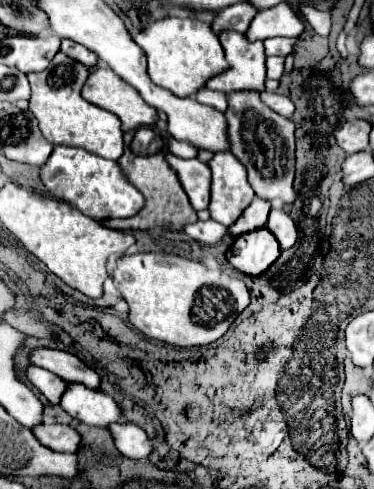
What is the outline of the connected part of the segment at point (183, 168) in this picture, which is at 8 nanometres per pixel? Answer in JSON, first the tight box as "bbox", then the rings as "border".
{"bbox":[166,152,212,210],"border":[[[170,152],[166,154],[166,162],[168,162],[168,166],[172,166],[172,170],[176,170],[180,184],[182,184],[184,192],[188,194],[192,206],[196,210],[206,210],[208,202],[210,202],[210,186],[212,186],[210,168],[204,162],[200,162],[198,158],[184,160]]]}

